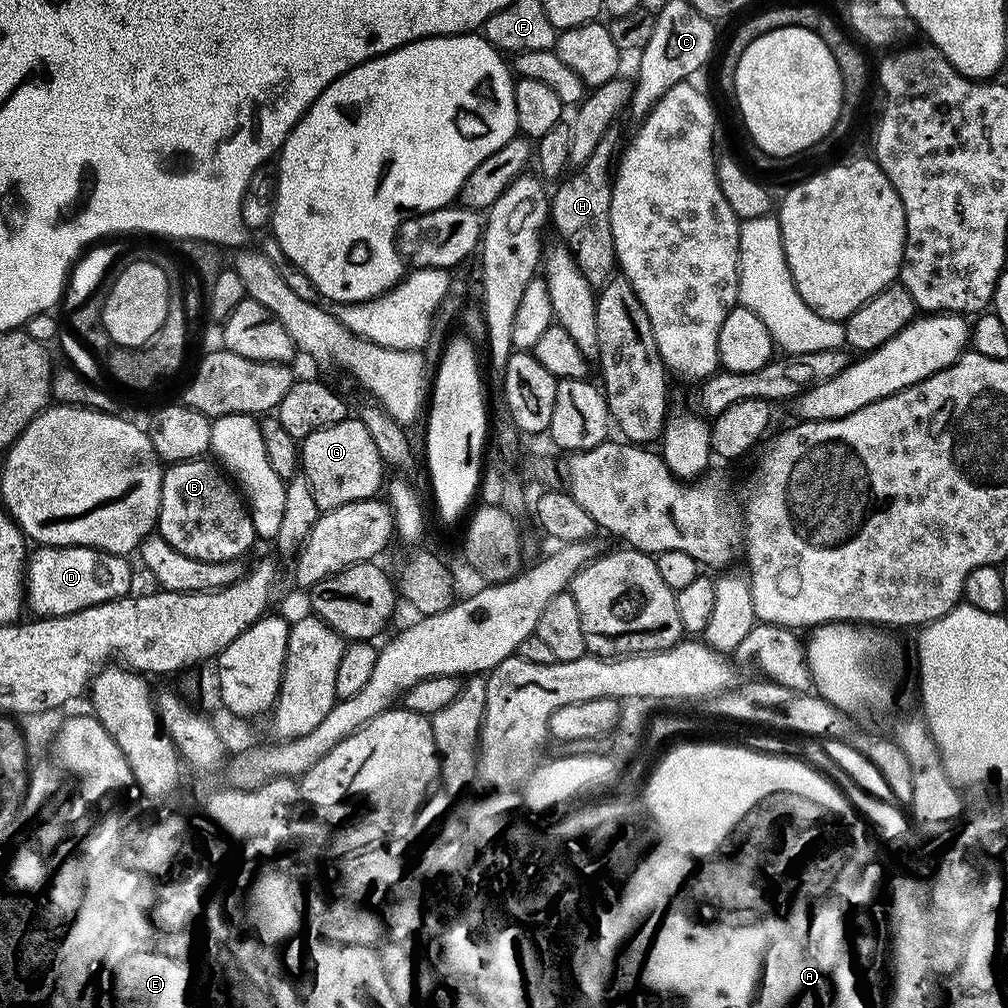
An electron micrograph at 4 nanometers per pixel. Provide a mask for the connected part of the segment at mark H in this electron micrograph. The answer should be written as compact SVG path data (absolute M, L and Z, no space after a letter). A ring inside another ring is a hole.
M613 126L610 130L606 130L606 134L602 134L601 140L598 141L594 154L590 154L590 158L585 164L579 165L575 169L576 172L565 175L559 181L557 192L553 191L550 196L550 224L556 227L556 232L563 245L572 252L572 256L576 259L578 267L581 268L582 274L589 280L593 286L602 286L613 275L614 269L617 267L616 251L614 250L614 242L612 241L612 231L610 230L610 202L612 201L612 184L608 180L608 167L612 164L612 155L616 152L616 147L620 144L619 127Z

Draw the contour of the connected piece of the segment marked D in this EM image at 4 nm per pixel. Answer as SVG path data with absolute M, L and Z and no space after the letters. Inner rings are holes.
M71 544L68 548L40 546L29 555L26 561L26 604L33 608L37 617L65 616L78 610L86 610L95 604L107 600L117 600L129 595L132 588L132 568L128 565L128 556L119 556L113 552L103 552L100 548L83 548Z

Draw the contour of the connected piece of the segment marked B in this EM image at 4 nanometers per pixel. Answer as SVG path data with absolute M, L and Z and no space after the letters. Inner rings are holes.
M208 458L167 465L163 474L159 535L164 536L170 546L195 560L226 562L244 558L258 537L237 485Z

